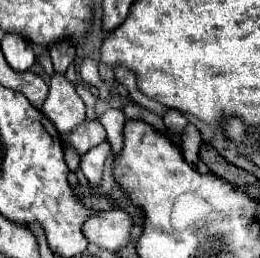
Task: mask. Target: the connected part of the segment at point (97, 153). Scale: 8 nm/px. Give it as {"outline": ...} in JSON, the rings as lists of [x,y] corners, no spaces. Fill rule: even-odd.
{"outline":[[[104,141],[96,147],[92,147],[90,151],[86,151],[80,159],[80,169],[84,171],[86,179],[90,185],[100,185],[100,179],[102,179],[102,169],[104,169],[104,163],[106,159],[110,157],[110,143]]]}

